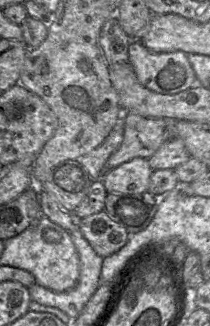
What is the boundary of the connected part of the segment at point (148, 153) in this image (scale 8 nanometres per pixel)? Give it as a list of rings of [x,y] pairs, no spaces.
[[[124,113],[123,140],[105,164],[105,172],[134,158],[150,158],[168,141],[167,121]]]

